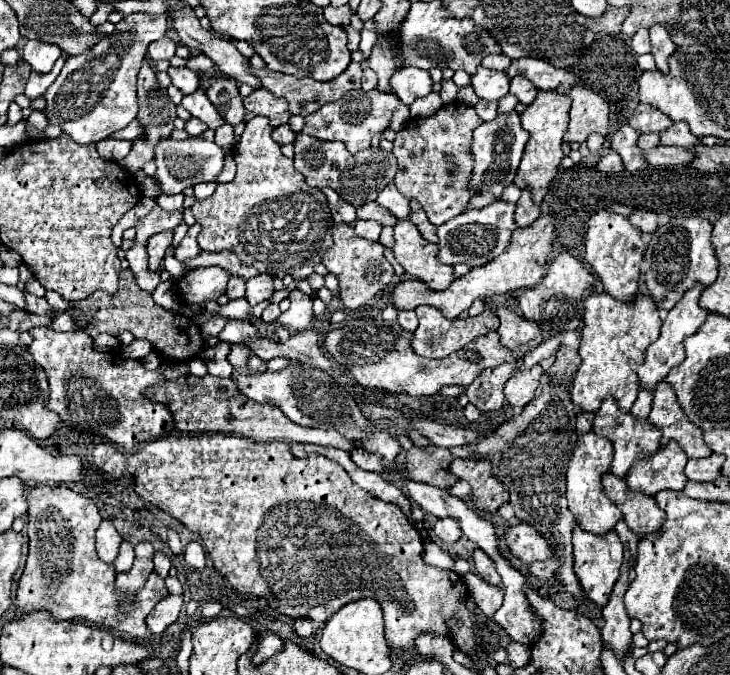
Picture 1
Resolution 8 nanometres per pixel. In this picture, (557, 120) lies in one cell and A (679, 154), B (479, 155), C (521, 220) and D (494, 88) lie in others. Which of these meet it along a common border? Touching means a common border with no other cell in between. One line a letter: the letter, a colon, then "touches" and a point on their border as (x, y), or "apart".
A: apart
B: touches (524, 147)
C: touches (530, 197)
D: apart

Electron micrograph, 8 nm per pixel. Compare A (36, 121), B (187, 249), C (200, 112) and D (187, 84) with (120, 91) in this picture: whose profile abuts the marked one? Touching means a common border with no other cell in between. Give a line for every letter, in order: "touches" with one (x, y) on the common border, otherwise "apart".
A: touches (46, 116)
B: apart
C: apart
D: apart

